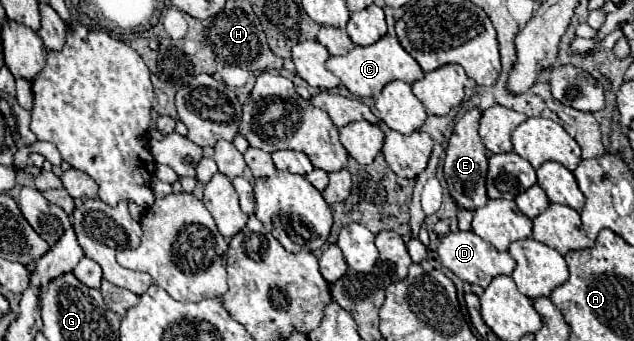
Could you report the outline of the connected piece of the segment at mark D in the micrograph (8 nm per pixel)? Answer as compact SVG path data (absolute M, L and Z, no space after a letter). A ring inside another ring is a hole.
M451 232L447 236L441 238L441 244L437 248L439 260L445 268L449 268L455 276L459 276L461 280L469 282L469 284L479 284L481 288L487 288L487 284L499 276L499 274L511 274L513 272L513 258L509 256L509 252L497 252L493 250L485 240L481 240L475 232Z

